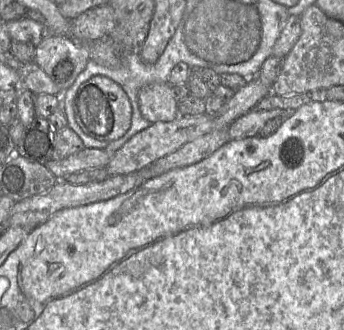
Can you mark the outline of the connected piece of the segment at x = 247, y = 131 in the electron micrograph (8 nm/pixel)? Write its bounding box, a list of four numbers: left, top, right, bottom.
[228,109,290,140]

